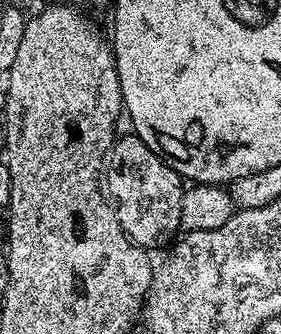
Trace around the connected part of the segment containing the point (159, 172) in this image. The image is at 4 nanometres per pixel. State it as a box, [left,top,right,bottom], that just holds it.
[103,135,183,249]

